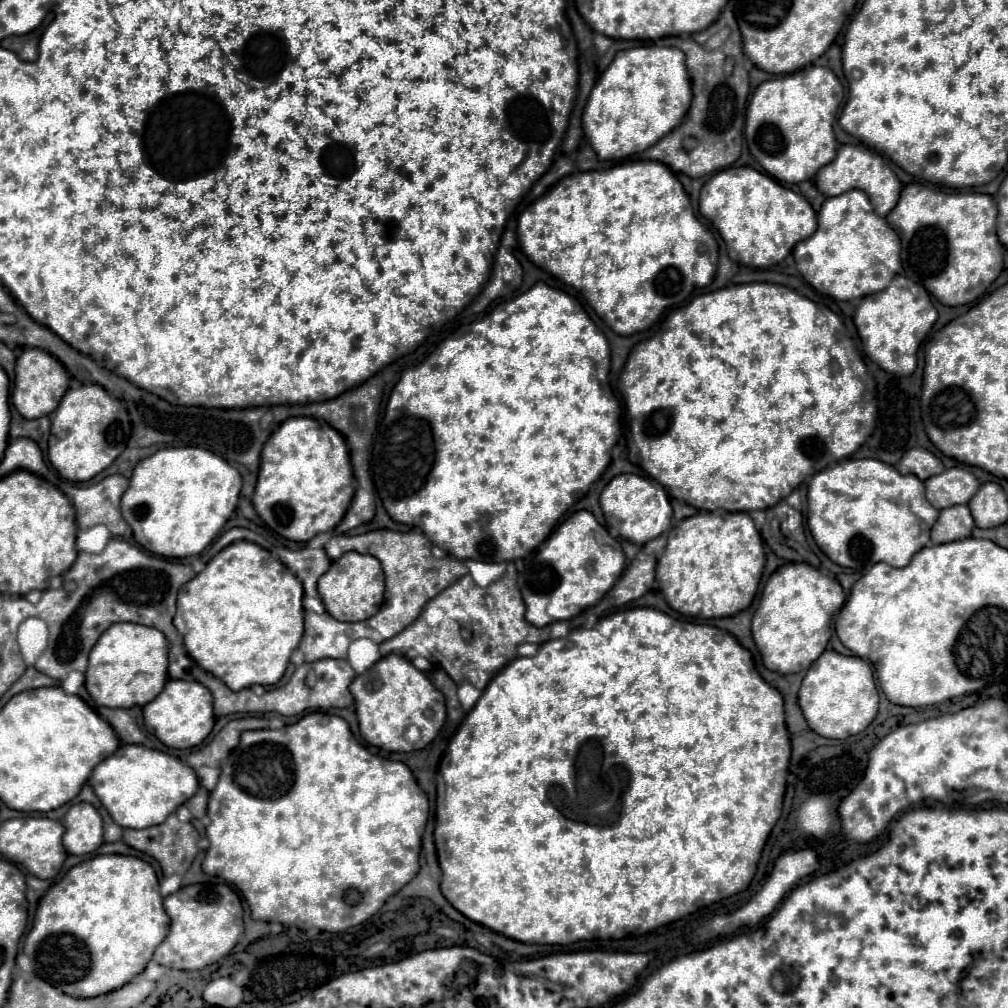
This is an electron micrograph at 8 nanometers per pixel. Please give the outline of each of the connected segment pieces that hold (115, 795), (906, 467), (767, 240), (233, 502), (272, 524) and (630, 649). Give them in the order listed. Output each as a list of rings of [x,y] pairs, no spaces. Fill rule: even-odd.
[[[136,744],[122,745],[114,755],[98,763],[88,783],[114,823],[130,829],[146,829],[164,823],[170,813],[198,791],[198,777],[192,767],[174,755]]]
[[[914,447],[914,449],[906,451],[906,455],[902,455],[902,459],[898,461],[896,469],[898,469],[900,473],[904,473],[904,475],[906,475],[906,473],[912,473],[912,475],[916,475],[918,479],[926,481],[928,477],[942,473],[942,471],[944,471],[944,465],[942,465],[942,461],[940,461],[934,453],[930,453],[928,449]]]
[[[752,167],[718,171],[704,183],[699,197],[700,215],[710,219],[728,245],[730,258],[746,267],[772,267],[792,247],[816,231],[816,211],[798,193],[782,187],[770,175]]]
[[[166,447],[158,449],[154,455],[136,463],[130,485],[122,495],[120,511],[124,521],[132,527],[134,539],[150,553],[182,559],[190,555],[198,555],[204,547],[208,547],[230,519],[238,505],[238,495],[242,489],[242,477],[236,467],[232,467],[220,455],[202,449],[202,447]]]
[[[290,417],[264,443],[252,505],[262,521],[282,537],[308,543],[318,533],[334,531],[352,497],[354,477],[344,437],[326,421]]]
[[[634,607],[634,609],[624,609],[616,611],[610,615],[600,618],[592,629],[576,628],[567,637],[562,639],[550,639],[540,645],[538,653],[534,657],[518,657],[512,663],[508,663],[484,689],[472,711],[466,715],[460,731],[454,735],[450,741],[444,761],[440,761],[438,767],[438,811],[436,811],[436,829],[434,829],[434,841],[436,841],[436,851],[438,851],[438,863],[442,869],[442,893],[450,901],[452,907],[456,907],[462,915],[468,919],[502,933],[510,939],[522,941],[522,943],[540,943],[540,945],[568,945],[574,941],[595,940],[608,937],[608,939],[622,939],[628,935],[642,935],[648,933],[650,927],[662,927],[668,925],[670,919],[682,919],[684,915],[696,913],[700,907],[710,905],[714,901],[720,901],[724,897],[730,897],[742,889],[748,887],[748,877],[754,877],[756,865],[762,853],[762,847],[774,827],[774,823],[780,817],[780,807],[782,807],[782,797],[786,789],[786,773],[788,773],[788,761],[790,761],[790,737],[788,729],[784,723],[784,701],[782,695],[768,685],[760,673],[754,667],[752,655],[748,649],[744,649],[730,633],[712,627],[712,625],[698,625],[690,621],[676,621],[670,615],[652,609],[652,607]]]

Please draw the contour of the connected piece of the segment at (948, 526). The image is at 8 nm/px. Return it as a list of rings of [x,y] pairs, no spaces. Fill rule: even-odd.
[[[954,505],[940,511],[938,521],[932,527],[932,543],[950,543],[970,537],[974,519],[968,505]]]

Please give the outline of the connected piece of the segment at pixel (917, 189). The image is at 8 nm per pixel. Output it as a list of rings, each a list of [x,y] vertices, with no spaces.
[[[910,183],[902,189],[902,195],[900,195],[900,201],[896,203],[896,207],[886,215],[886,221],[898,231],[900,239],[902,239],[902,267],[906,271],[906,277],[908,279],[914,279],[916,283],[924,285],[930,295],[934,295],[942,305],[966,305],[977,301],[982,297],[988,287],[994,283],[994,279],[1000,275],[1002,271],[1002,257],[1004,257],[1004,247],[1002,243],[998,241],[998,235],[996,235],[996,217],[998,217],[998,207],[994,203],[994,199],[986,193],[944,193],[944,191],[936,191],[932,187],[922,187],[920,183]]]

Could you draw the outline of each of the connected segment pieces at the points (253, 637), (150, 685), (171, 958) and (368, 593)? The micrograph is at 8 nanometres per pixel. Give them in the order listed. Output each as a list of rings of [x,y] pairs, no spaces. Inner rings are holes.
[[[236,541],[214,555],[206,569],[180,589],[174,625],[184,635],[188,655],[202,669],[222,679],[232,691],[252,685],[276,685],[304,635],[302,595],[298,577],[282,561],[274,559],[270,551],[250,541]]]
[[[114,623],[110,625],[88,657],[86,691],[96,705],[104,707],[134,707],[146,705],[162,691],[168,681],[168,641],[162,631],[138,623]]]
[[[226,883],[182,887],[164,899],[164,909],[170,915],[170,933],[154,951],[154,961],[164,967],[184,971],[204,969],[228,955],[244,931],[242,903]]]
[[[356,551],[344,553],[340,559],[332,561],[326,575],[318,579],[318,593],[326,611],[338,621],[364,621],[372,617],[384,601],[384,573],[380,561]]]

